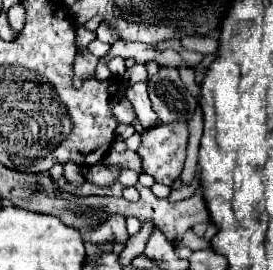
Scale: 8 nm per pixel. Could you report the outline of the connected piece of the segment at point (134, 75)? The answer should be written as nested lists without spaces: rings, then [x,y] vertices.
[[[135,64],[135,66],[131,66],[127,72],[125,72],[125,76],[123,76],[123,82],[127,82],[127,84],[135,84],[135,82],[139,82],[139,80],[143,80],[143,82],[147,82],[147,70],[145,70],[145,64]]]

